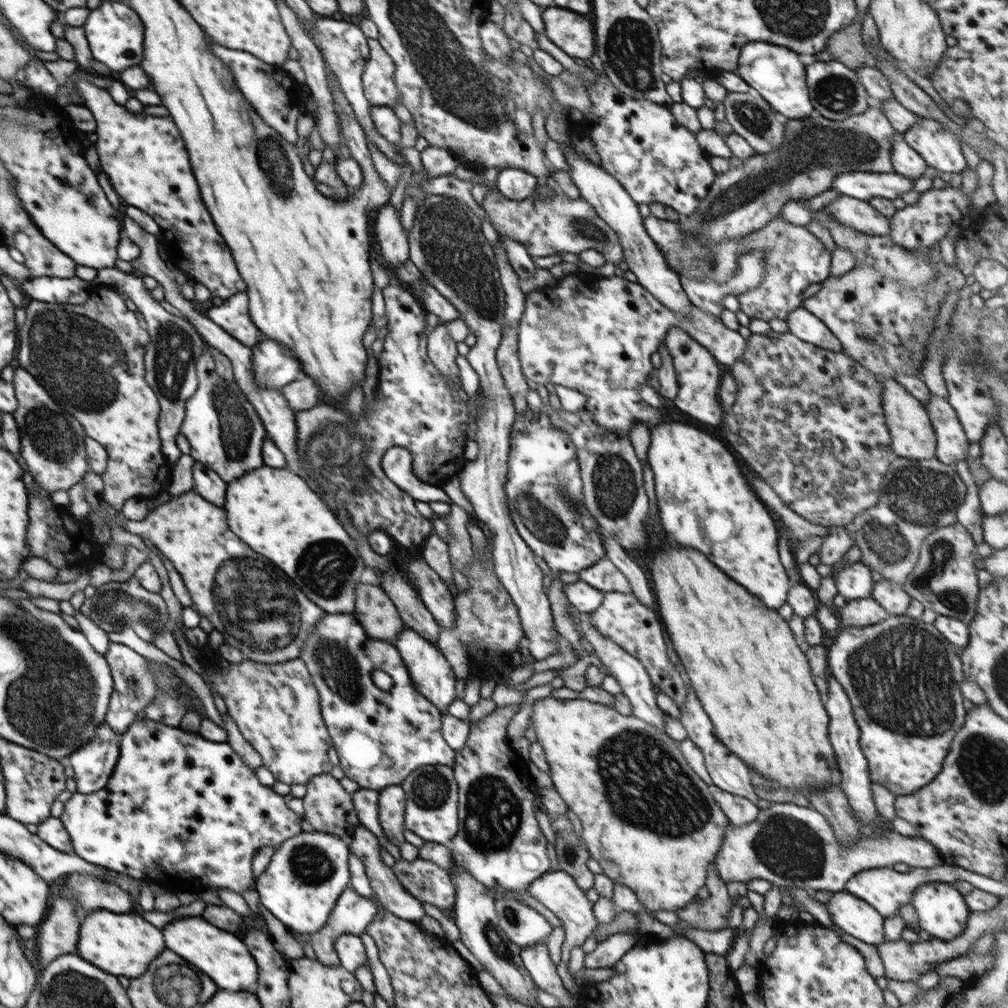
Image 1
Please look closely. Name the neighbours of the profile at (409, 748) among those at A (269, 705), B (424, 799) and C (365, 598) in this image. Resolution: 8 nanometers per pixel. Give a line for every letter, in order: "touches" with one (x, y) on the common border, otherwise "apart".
A: touches (319, 699)
B: touches (425, 765)
C: touches (366, 633)

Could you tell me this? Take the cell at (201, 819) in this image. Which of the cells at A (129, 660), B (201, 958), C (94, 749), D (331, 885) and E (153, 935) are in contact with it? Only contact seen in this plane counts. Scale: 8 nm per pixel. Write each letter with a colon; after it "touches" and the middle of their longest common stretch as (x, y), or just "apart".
A: touches (128, 726)
B: apart
C: touches (111, 773)
D: touches (288, 839)
E: apart

